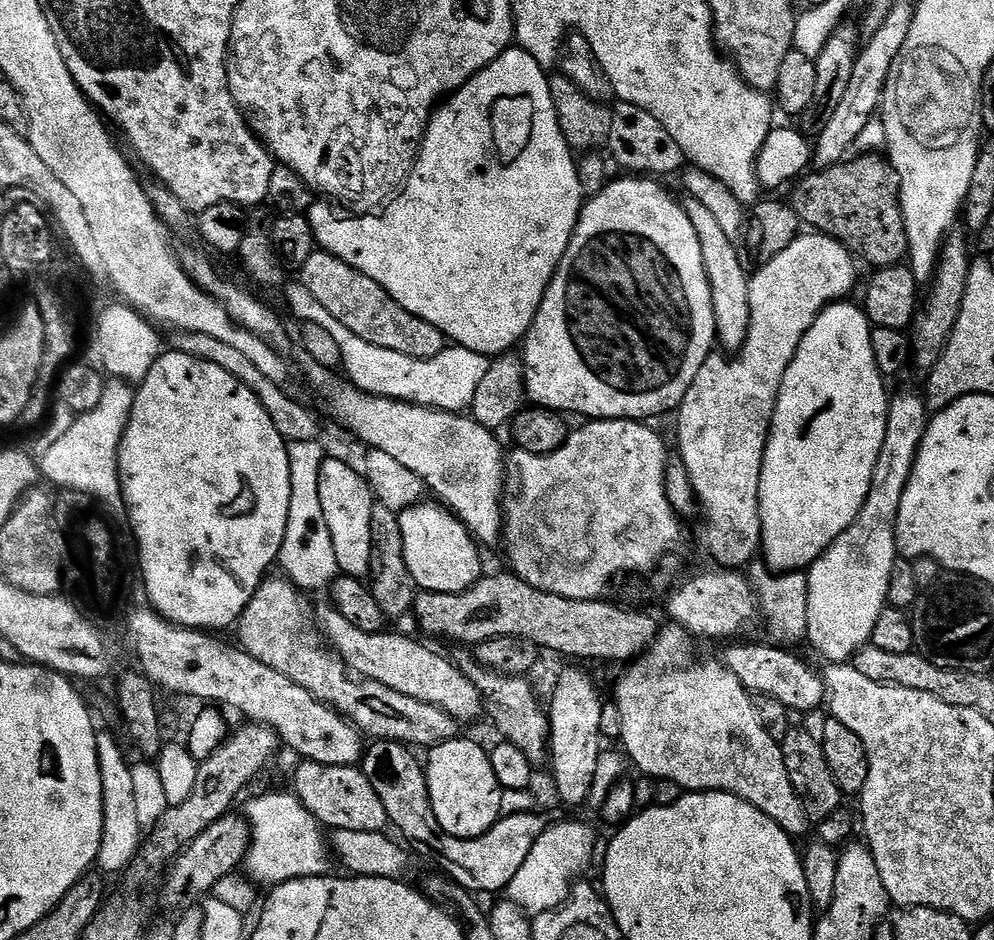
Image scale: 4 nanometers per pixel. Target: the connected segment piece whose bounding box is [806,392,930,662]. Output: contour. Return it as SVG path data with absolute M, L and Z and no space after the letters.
M900 392L891 397L888 405L888 425L886 442L874 470L872 489L858 514L858 518L845 530L828 551L807 569L808 578L808 635L807 643L812 643L828 662L848 662L871 641L874 626L888 604L890 578L898 559L898 517L900 503L906 486L916 465L916 452L928 428L930 409L925 397L916 392Z

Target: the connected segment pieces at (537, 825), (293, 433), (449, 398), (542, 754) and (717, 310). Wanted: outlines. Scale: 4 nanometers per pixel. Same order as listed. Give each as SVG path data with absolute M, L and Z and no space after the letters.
M375 741L365 749L360 769L374 790L378 791L382 804L386 806L389 823L398 828L418 853L438 862L441 866L439 869L466 891L480 896L505 891L526 862L534 842L550 826L550 820L533 810L503 815L485 835L478 838L462 839L446 834L434 816L427 773L414 755L409 747L396 741Z
M176 332L173 337L171 347L175 351L190 354L194 358L202 358L206 362L214 362L214 366L222 366L222 370L234 374L234 378L238 378L238 382L242 382L250 390L254 390L254 394L260 399L262 406L266 406L266 414L270 414L270 422L274 422L278 434L282 434L282 438L289 444L314 442L321 439L319 418L302 401L295 400L287 392L289 389L285 385L270 382L270 378L266 378L266 374L262 374L262 370L258 370L258 366L254 366L254 362L250 362L250 358L246 358L246 354L241 354L235 346L221 342L219 338L210 338L210 334Z
M321 311L318 316L318 322L330 334L334 334L334 342L338 342L338 350L342 350L342 368L346 373L347 379L357 386L372 386L368 384L392 384L390 395L393 400L401 400L407 404L417 404L427 408L437 408L443 412L463 413L471 409L474 402L474 394L478 394L478 385L482 383L482 377L485 376L490 360L489 357L478 354L474 350L466 350L459 346L445 346L438 355L429 360L419 360L410 358L406 354L398 354L398 350L386 350L382 346L373 346L371 342L366 342L363 338L358 338L358 334L350 334L334 314Z
M460 646L455 649L454 663L456 667L474 682L474 686L480 691L480 696L484 699L487 719L492 719L496 723L496 728L501 732L503 739L509 744L518 746L526 758L534 766L540 764L547 765L550 760L550 726L548 721L548 708L540 701L538 693L532 689L531 679L523 676L503 676L501 672L495 672L493 668L487 668L476 658L475 651L468 646Z
M687 197L683 205L702 244L704 269L712 287L712 309L716 319L719 347L724 347L721 348L724 350L732 350L728 348L739 350L744 347L750 330L750 286L748 285L750 272L744 269L745 261L742 256L740 261L740 256L736 253L733 237L726 234L714 214L702 202L692 197Z

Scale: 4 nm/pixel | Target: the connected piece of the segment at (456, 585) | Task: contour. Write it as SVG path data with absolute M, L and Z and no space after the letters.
M421 502L412 508L399 513L402 526L402 542L406 550L406 566L410 566L410 574L414 578L417 589L426 592L464 592L474 588L476 581L482 575L480 569L480 552L478 541L455 512L441 506L439 503Z

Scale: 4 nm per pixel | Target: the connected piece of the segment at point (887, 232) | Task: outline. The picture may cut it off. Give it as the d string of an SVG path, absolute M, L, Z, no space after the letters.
M860 154L855 158L857 160L849 159L832 168L816 170L805 175L795 185L796 193L790 197L790 203L794 211L799 214L801 225L808 227L809 224L812 227L809 229L825 236L834 236L841 242L848 242L848 239L852 239L860 247L861 254L873 264L871 266L873 269L888 268L892 264L901 263L908 255L904 211L900 208L900 179L896 169L883 155Z

